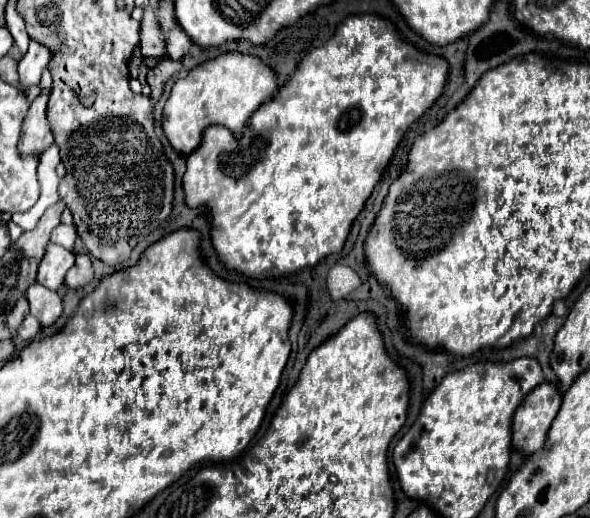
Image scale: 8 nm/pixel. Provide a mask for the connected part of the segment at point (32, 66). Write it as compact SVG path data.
M30 39L30 49L28 53L20 59L18 63L18 73L20 73L20 81L22 85L38 85L44 67L50 61L50 49L44 43L38 43L34 39Z

